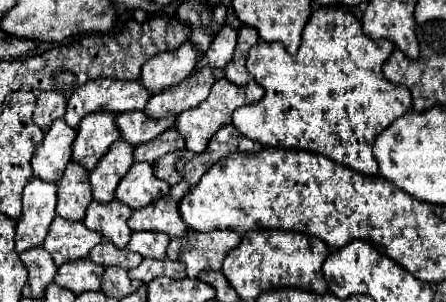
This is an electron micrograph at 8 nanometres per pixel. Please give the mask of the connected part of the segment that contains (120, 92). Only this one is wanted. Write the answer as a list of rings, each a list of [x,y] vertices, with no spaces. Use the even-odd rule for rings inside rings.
[[[111,78],[89,80],[81,86],[67,102],[65,122],[77,128],[81,118],[91,112],[129,112],[143,110],[151,92],[147,92],[137,80],[133,82],[113,82]]]

